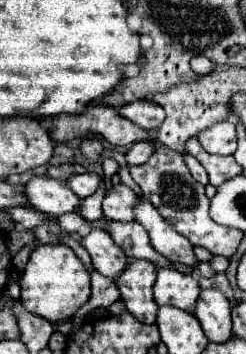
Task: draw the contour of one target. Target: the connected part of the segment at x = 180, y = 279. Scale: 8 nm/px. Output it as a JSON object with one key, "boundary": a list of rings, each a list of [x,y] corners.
{"boundary":[[[160,268],[156,282],[152,286],[154,302],[158,306],[170,304],[188,312],[194,312],[194,300],[198,298],[200,286],[194,276],[172,270],[172,268]]]}

